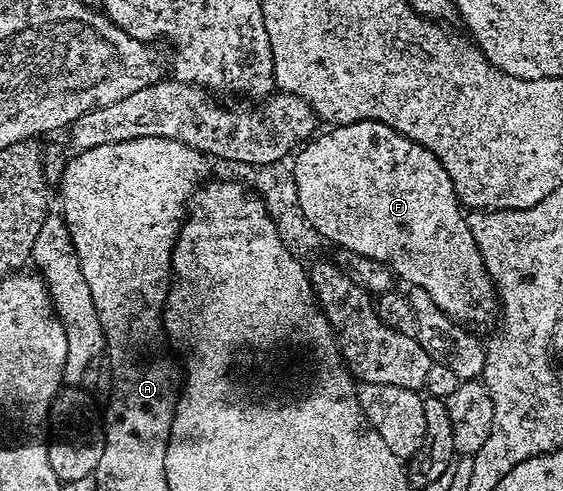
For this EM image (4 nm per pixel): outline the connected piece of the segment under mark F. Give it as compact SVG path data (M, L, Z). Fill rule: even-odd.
M357 121L347 125L336 125L326 132L330 133L319 132L313 139L307 140L297 150L298 158L295 160L293 158L292 161L292 180L296 185L296 193L299 195L300 208L304 211L304 217L311 227L320 233L323 242L331 241L332 244L339 245L337 247L339 250L356 255L368 255L368 259L376 259L380 263L389 265L401 280L402 277L406 280L407 286L415 285L428 291L428 295L432 295L432 303L436 303L440 311L447 313L459 325L478 330L492 324L493 321L497 322L500 317L500 298L494 278L486 269L486 260L478 250L476 239L472 239L472 231L466 222L466 213L458 199L458 190L454 188L450 173L444 171L440 159L436 159L436 155L432 155L432 151L428 151L420 143L408 139L400 131L379 121Z

